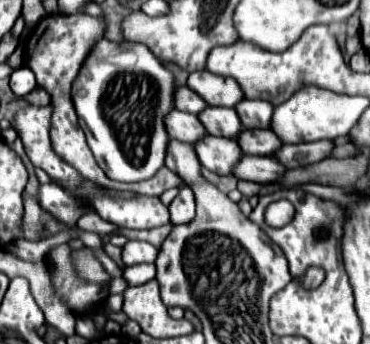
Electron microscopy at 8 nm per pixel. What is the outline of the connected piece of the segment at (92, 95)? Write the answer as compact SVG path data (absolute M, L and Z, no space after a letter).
M102 38L98 46L90 52L90 58L84 62L78 78L72 86L72 100L80 118L80 126L88 138L88 146L96 156L98 166L110 174L112 180L120 182L138 182L152 178L158 168L164 166L168 150L168 132L164 118L174 110L174 92L176 82L174 74L144 46L138 42L110 42Z

